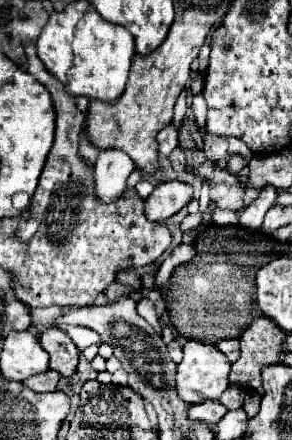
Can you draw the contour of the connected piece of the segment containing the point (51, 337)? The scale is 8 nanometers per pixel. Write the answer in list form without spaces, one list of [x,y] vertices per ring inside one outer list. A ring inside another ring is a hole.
[[[49,327],[39,335],[39,343],[49,353],[49,367],[61,373],[63,377],[69,377],[77,369],[79,361],[79,349],[75,349],[75,343],[71,337],[61,331],[59,327]]]

